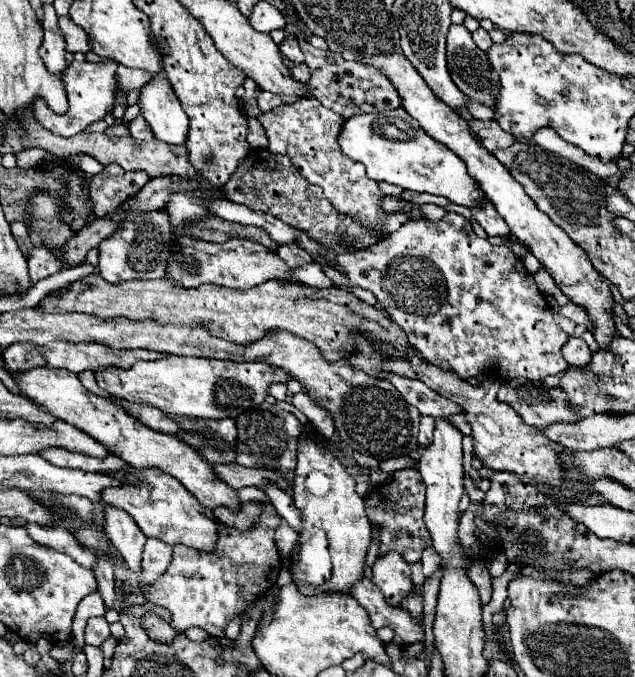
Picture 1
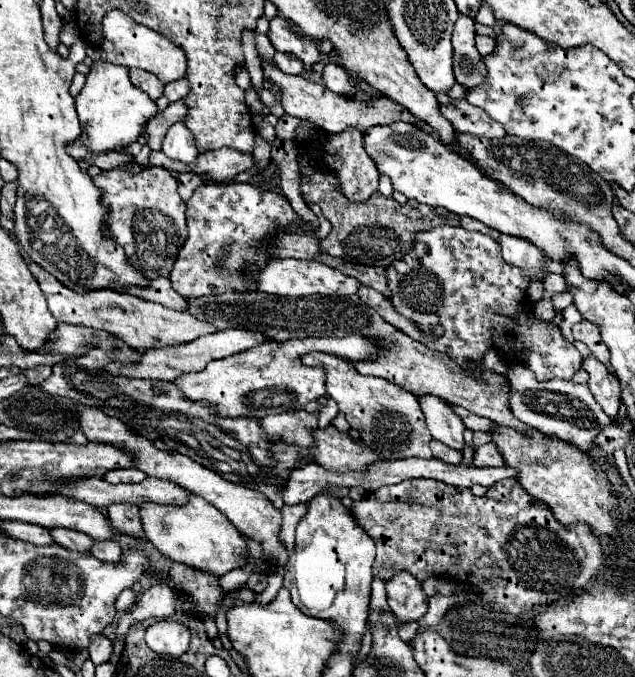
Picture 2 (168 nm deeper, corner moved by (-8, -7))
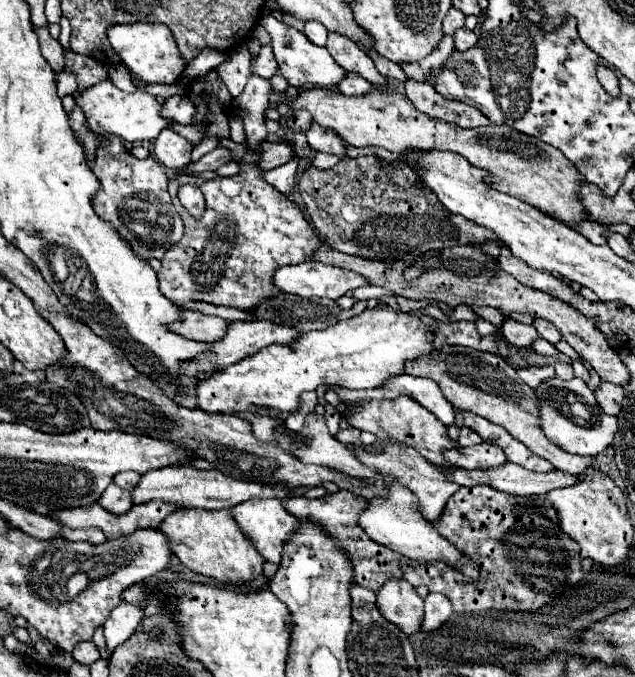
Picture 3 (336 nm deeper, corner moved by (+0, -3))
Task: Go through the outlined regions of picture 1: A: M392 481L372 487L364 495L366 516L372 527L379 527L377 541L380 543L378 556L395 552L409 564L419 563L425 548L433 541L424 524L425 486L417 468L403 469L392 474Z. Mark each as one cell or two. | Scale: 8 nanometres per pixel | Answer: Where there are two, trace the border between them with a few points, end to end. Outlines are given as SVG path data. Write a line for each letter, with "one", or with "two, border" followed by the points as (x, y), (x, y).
A: one

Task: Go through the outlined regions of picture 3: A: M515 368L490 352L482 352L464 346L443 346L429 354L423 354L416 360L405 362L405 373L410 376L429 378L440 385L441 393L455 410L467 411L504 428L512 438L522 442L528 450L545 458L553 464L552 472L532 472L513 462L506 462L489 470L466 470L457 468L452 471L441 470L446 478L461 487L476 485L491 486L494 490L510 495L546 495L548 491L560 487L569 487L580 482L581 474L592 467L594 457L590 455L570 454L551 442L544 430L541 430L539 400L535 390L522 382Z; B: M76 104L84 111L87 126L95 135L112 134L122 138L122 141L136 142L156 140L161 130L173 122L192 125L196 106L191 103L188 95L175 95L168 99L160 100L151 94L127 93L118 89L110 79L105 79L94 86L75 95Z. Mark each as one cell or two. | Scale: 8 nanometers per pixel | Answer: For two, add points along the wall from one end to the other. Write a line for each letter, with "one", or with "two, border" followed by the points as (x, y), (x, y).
A: two, border (555, 469), (568, 472), (580, 475)
B: two, border (162, 102), (160, 105), (161, 115), (173, 121)

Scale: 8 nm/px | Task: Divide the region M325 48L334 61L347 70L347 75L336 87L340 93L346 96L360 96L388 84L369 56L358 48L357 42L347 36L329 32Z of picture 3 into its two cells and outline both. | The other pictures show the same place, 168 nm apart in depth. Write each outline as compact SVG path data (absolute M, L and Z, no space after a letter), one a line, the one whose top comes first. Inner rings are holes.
M329 32L326 50L334 61L342 66L347 73L355 72L371 82L377 88L388 84L386 78L378 72L374 62L347 36L338 32Z
M350 72L345 75L336 89L346 96L360 96L369 94L371 91L376 91L377 87L362 78L360 74Z

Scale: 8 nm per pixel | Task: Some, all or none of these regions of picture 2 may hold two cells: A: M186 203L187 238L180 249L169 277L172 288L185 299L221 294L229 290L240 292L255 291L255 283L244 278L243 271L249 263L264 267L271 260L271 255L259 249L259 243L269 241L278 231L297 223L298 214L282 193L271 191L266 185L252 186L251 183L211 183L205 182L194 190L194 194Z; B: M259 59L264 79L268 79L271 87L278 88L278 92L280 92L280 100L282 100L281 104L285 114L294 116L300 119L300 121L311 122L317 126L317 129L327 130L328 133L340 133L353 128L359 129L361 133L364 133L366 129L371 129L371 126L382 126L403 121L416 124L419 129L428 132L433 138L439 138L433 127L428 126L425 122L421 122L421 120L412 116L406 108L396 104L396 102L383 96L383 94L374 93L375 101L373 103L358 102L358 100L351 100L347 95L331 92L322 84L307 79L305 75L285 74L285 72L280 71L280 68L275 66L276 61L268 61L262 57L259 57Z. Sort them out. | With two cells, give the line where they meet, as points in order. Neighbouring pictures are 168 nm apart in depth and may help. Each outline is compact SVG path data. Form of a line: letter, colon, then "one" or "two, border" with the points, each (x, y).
A: one
B: one

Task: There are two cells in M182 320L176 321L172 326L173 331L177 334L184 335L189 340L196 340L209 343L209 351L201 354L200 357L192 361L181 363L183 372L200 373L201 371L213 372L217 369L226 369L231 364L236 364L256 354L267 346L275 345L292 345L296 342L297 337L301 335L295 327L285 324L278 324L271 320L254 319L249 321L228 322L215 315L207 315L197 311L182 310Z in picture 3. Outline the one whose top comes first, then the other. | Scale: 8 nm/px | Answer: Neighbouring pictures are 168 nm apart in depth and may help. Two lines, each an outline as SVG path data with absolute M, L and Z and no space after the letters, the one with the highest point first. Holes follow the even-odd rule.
M182 310L181 317L182 320L176 321L172 326L173 331L189 340L207 343L223 339L231 323L215 315L190 310Z
M271 320L234 321L229 324L228 331L226 331L223 339L218 340L218 342L209 343L208 352L201 354L197 359L181 363L181 368L183 372L188 373L213 372L217 371L217 369L226 369L231 364L236 364L243 360L243 358L252 356L272 344L292 345L300 335L301 332L296 331L295 327L278 324Z

